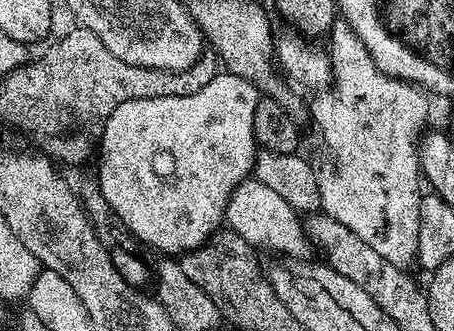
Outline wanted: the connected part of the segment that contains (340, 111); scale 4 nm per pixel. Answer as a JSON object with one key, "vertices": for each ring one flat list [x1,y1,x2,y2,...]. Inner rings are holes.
{"vertices":[[344,21,334,22,327,32,329,47,329,69,331,82,328,87,318,90,317,100,310,105,313,123,321,134,323,142,329,146,331,154,337,158,337,175,329,183,320,184,320,210,335,217,339,225,347,225,355,237,363,237,379,257,387,257,391,265,405,269,417,258,416,241,419,232,417,220,417,179,419,180,418,146,421,125,429,111,426,92,422,88,383,73,371,61,367,49,359,37]]}

